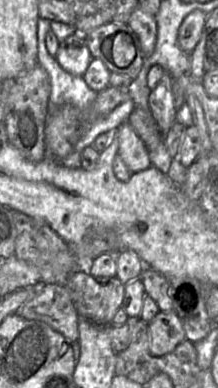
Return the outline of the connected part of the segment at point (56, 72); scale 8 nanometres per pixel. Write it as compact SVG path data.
M39 18L37 24L38 64L49 75L51 92L49 111L65 104L70 104L83 113L87 113L97 97L82 76L72 75L65 71L57 59L51 56L46 46L46 34L51 29L50 20Z

